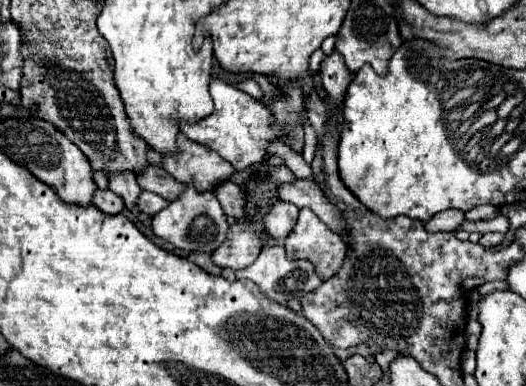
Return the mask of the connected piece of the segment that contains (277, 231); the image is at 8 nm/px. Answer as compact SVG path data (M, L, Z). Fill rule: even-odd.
M279 200L269 208L269 212L263 218L263 224L265 224L265 228L267 228L267 232L271 234L273 240L283 242L295 226L297 214L299 214L297 206L293 206L291 202Z

